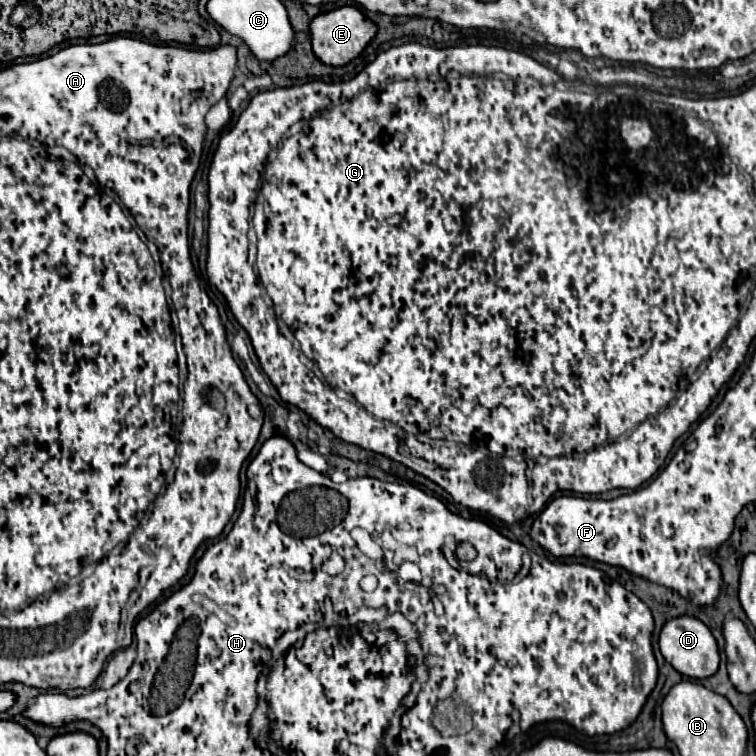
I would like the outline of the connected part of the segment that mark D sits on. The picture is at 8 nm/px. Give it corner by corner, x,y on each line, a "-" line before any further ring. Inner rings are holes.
680,616
680,618
672,618
668,620
658,636
658,646
660,652
664,656
666,662
670,662
680,674
688,676
688,678
708,678
718,670
720,664
720,654
718,654
718,646
714,636
710,634
710,630
706,628
704,622
700,622
698,618
692,616

